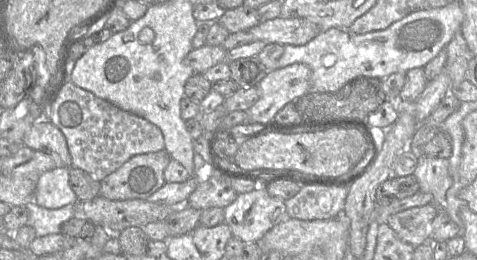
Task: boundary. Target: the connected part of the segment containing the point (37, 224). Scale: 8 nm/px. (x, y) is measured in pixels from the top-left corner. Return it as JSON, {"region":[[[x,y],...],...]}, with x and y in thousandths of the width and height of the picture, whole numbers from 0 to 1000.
{"region":[[[65,769],[52,796],[61,819],[57,865],[71,877],[75,912],[128,896],[130,862],[155,835],[155,785],[99,804]]]}

